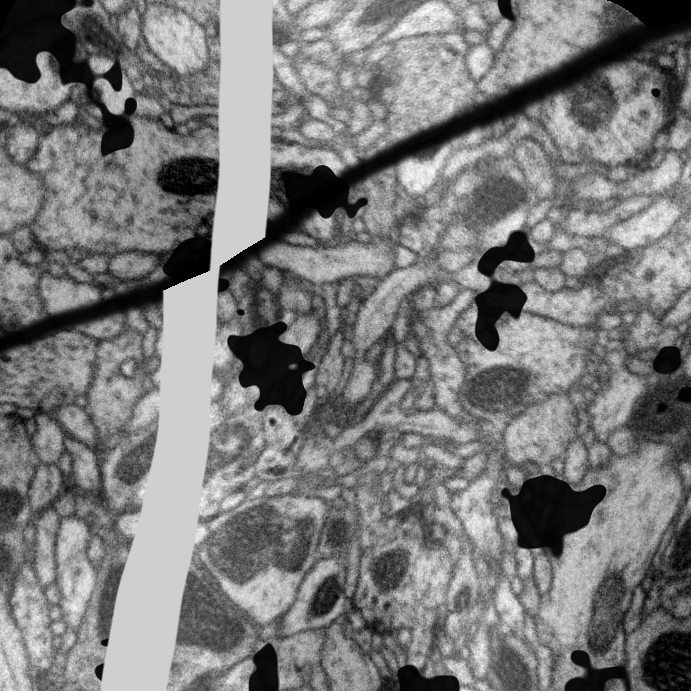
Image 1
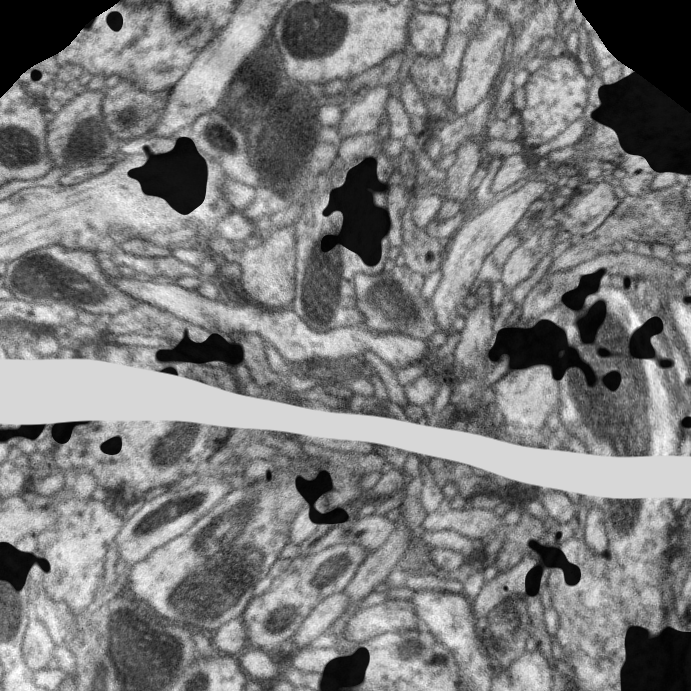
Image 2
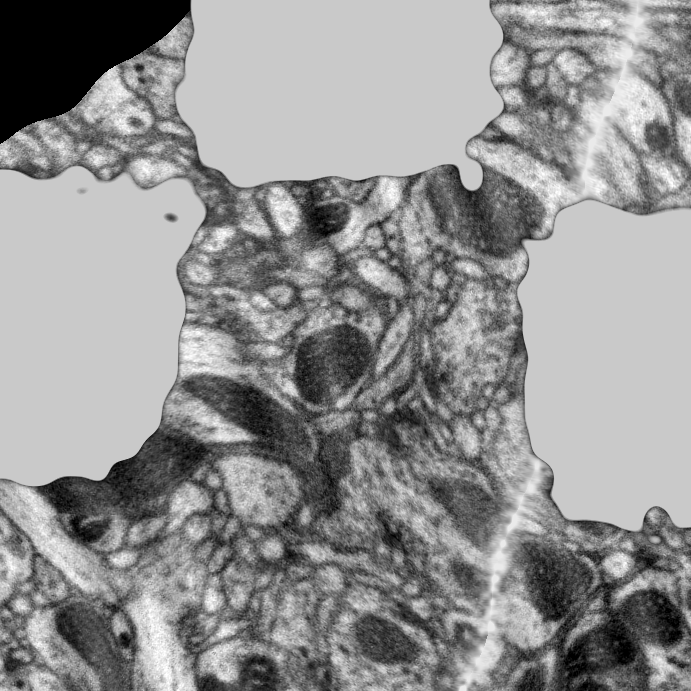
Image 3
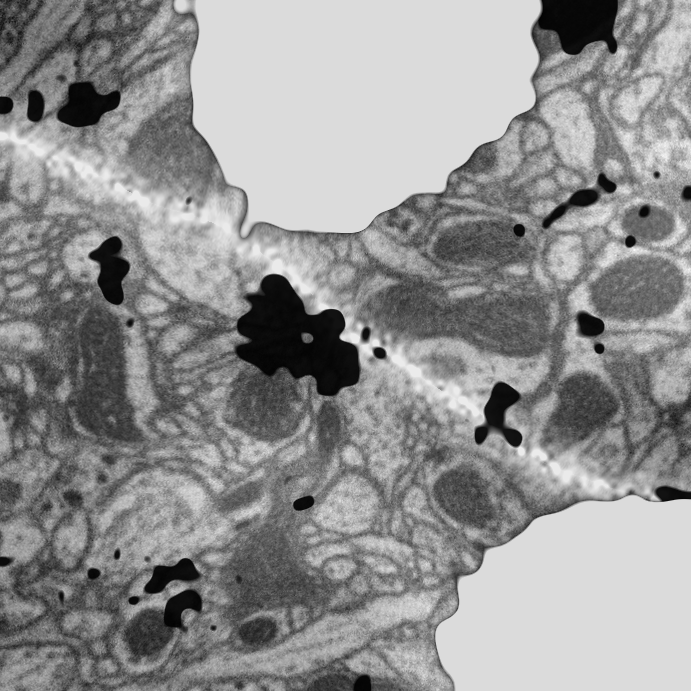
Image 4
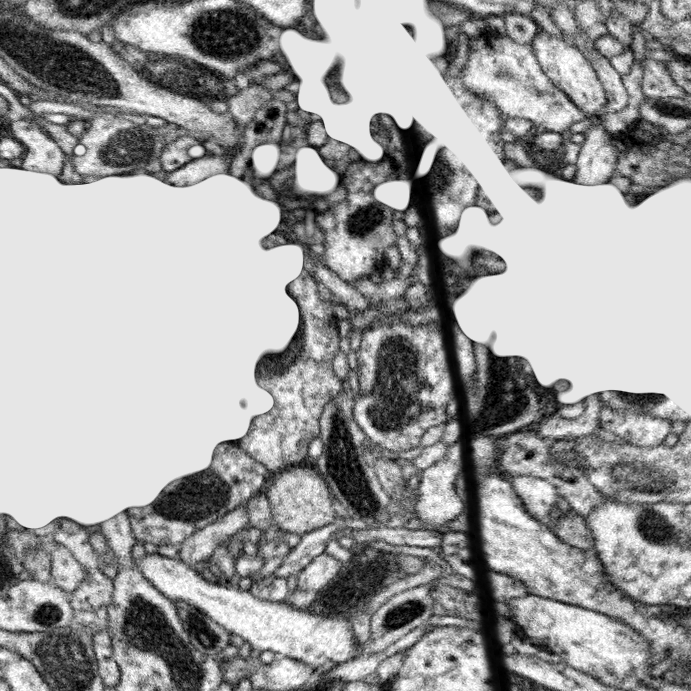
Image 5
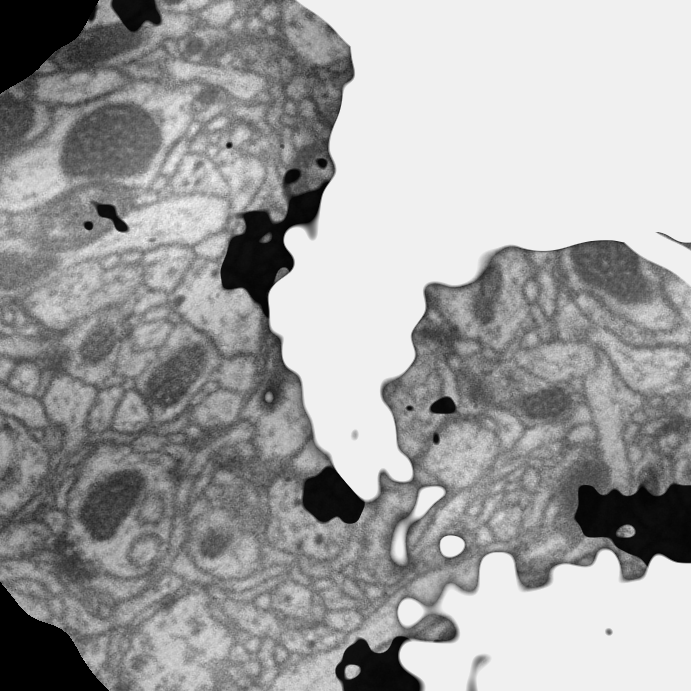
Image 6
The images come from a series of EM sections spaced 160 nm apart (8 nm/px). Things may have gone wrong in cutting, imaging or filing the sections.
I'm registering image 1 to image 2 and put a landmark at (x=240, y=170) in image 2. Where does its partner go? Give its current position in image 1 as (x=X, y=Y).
(x=631, y=466)

